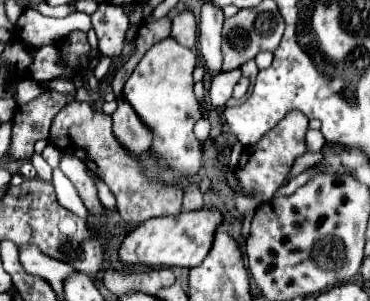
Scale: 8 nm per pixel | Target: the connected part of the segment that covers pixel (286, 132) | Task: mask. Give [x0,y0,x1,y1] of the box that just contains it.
[235,111,309,237]

